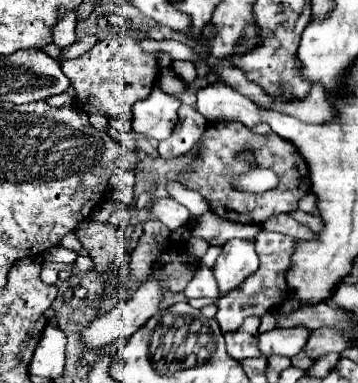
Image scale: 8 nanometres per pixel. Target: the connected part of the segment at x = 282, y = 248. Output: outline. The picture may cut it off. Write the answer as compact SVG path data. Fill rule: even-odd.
M259 231L257 241L255 241L257 253L271 253L271 257L261 257L261 267L259 267L257 273L253 273L253 277L243 281L239 285L239 289L231 289L231 293L225 293L223 297L217 299L215 319L219 321L219 327L221 327L223 333L233 333L235 329L239 329L243 325L245 317L251 317L251 315L263 317L267 311L275 311L283 301L287 301L287 297L289 297L287 271L291 269L291 259L293 259L293 253L295 253L295 245L297 245L297 241L293 237L283 235L283 233Z

